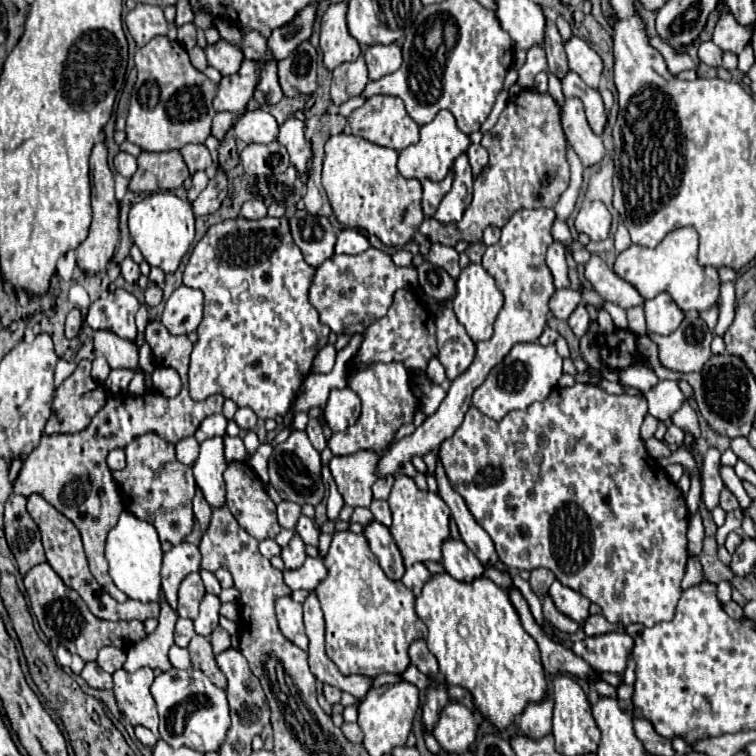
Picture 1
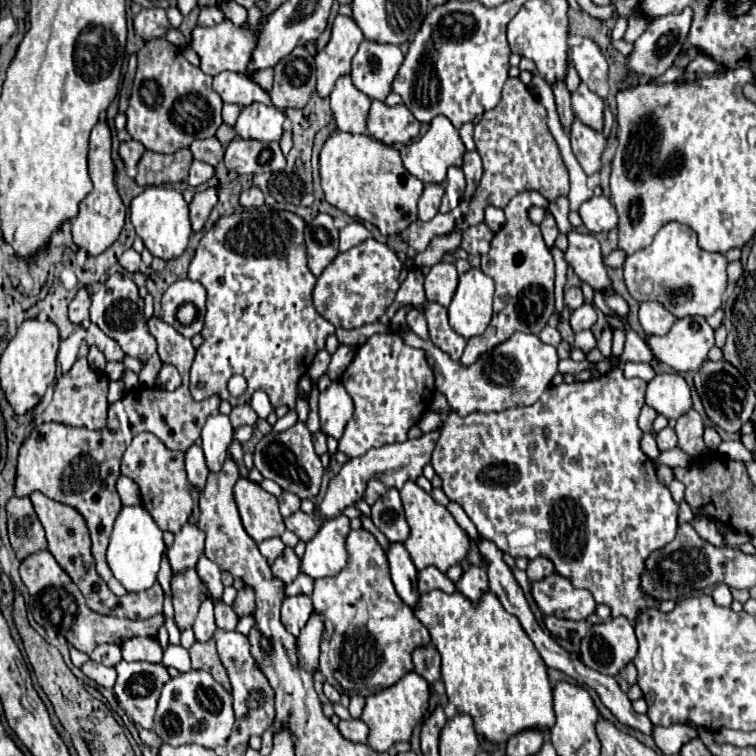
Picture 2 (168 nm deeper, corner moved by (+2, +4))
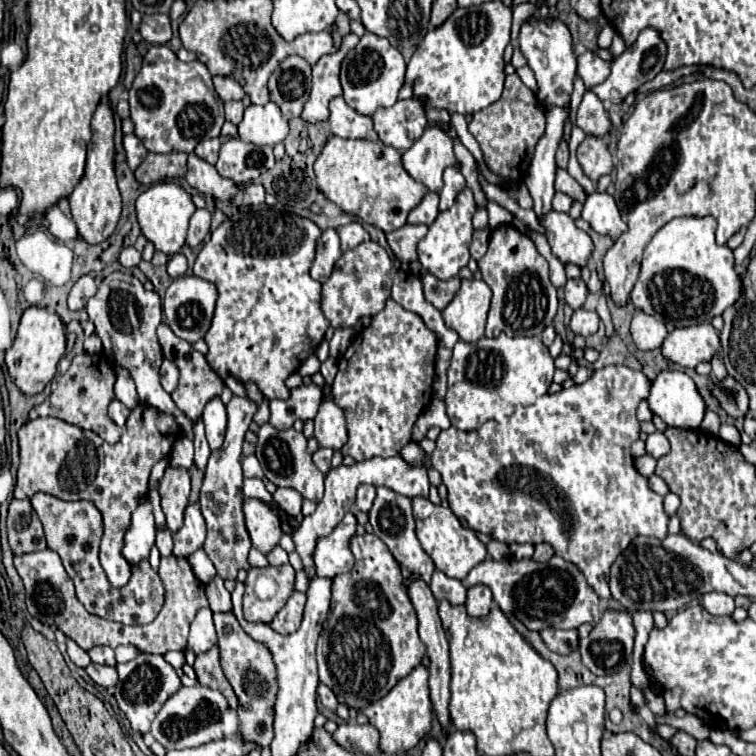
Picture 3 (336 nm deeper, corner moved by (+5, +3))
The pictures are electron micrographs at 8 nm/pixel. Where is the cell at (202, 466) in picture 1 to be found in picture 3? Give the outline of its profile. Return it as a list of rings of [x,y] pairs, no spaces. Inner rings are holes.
[[[213,397],[201,415],[203,423],[205,423],[205,431],[207,431],[207,441],[211,451],[219,449],[223,443],[223,435],[225,435],[225,427],[227,427],[227,413],[225,413],[225,405],[219,397]]]

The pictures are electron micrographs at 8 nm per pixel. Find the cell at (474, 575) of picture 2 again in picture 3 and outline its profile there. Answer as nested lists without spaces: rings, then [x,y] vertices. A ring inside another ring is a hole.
[[[475,585],[469,589],[467,593],[467,613],[471,617],[485,617],[491,607],[493,607],[493,595],[491,595],[491,589],[485,587],[485,585]]]

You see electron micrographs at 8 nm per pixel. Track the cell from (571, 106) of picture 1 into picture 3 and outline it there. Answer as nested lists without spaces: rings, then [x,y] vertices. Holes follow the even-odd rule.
[[[587,135],[583,139],[583,143],[577,147],[577,159],[579,159],[583,173],[593,183],[597,183],[597,179],[601,175],[613,173],[613,157],[611,157],[607,145],[599,137]]]

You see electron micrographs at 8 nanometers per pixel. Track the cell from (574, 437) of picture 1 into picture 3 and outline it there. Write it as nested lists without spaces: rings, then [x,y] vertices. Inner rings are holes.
[[[607,365],[599,371],[593,371],[593,375],[581,383],[581,385],[573,385],[571,389],[563,389],[559,393],[553,393],[553,395],[541,395],[533,405],[529,407],[517,407],[515,413],[511,415],[511,423],[507,425],[499,425],[495,421],[487,421],[481,429],[475,429],[475,431],[459,431],[455,427],[447,429],[447,431],[441,431],[439,439],[437,439],[437,449],[435,453],[429,457],[431,459],[431,467],[437,469],[443,477],[443,483],[449,491],[449,507],[451,511],[459,517],[459,519],[465,519],[467,525],[479,533],[485,533],[501,543],[549,543],[553,545],[555,553],[561,555],[565,561],[571,561],[579,567],[579,571],[585,575],[587,583],[595,589],[595,593],[601,597],[601,599],[611,599],[611,593],[609,593],[609,569],[613,565],[613,561],[617,559],[617,555],[627,549],[627,545],[637,537],[637,535],[649,535],[649,537],[657,537],[657,539],[663,539],[667,537],[667,521],[669,521],[669,515],[663,511],[663,497],[653,493],[647,485],[647,479],[643,475],[637,473],[637,469],[633,467],[633,457],[629,453],[629,447],[633,441],[637,441],[639,437],[639,427],[637,427],[637,417],[635,417],[635,411],[637,411],[637,405],[641,399],[647,399],[649,397],[649,387],[651,387],[651,381],[641,373],[641,371],[635,371],[627,365]]]

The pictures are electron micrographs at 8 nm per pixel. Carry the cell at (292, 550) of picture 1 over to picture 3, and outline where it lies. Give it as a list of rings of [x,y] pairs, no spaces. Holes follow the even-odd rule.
[[[289,563],[281,567],[269,565],[265,569],[249,569],[243,595],[245,621],[269,625],[291,597],[293,583],[295,571]]]

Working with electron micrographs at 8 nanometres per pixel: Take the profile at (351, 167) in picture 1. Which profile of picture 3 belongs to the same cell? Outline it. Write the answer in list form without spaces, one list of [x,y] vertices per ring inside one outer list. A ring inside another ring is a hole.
[[[331,137],[323,151],[317,155],[315,177],[319,191],[345,213],[355,215],[363,223],[375,225],[385,233],[395,231],[405,225],[407,215],[415,209],[427,187],[415,181],[401,163],[401,153],[393,147],[387,147],[383,141],[369,139],[341,139]]]

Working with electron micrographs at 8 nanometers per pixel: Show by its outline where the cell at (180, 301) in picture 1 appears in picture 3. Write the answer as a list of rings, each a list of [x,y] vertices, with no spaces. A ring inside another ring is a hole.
[[[195,275],[177,277],[169,285],[169,289],[163,297],[163,313],[167,317],[167,325],[171,327],[171,331],[177,337],[181,337],[189,343],[195,343],[195,341],[203,339],[205,333],[209,331],[213,311],[215,311],[215,301],[217,301],[217,287],[211,281],[205,281],[205,279],[195,277]]]

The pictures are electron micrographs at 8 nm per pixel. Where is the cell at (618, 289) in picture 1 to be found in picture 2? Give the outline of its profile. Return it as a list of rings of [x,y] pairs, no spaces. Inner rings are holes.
[[[572,230],[568,234],[568,242],[570,242],[570,246],[564,254],[566,254],[568,264],[574,268],[576,276],[582,282],[590,284],[594,290],[614,296],[616,292],[612,290],[612,280],[604,266],[604,256],[600,252],[598,240],[594,236],[578,234]]]

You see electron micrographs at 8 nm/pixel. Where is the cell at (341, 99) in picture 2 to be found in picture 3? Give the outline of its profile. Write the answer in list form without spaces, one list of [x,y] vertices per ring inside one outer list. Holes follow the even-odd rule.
[[[335,97],[329,103],[331,115],[329,115],[329,127],[331,133],[343,139],[371,139],[377,141],[377,131],[373,129],[373,119],[359,115],[355,109],[351,109],[343,97]]]

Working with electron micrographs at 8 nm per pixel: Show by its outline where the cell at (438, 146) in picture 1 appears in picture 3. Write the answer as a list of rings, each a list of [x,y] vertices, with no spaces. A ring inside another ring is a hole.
[[[427,127],[421,139],[403,153],[403,167],[407,173],[435,193],[443,187],[443,171],[449,165],[457,165],[453,141],[439,127]]]

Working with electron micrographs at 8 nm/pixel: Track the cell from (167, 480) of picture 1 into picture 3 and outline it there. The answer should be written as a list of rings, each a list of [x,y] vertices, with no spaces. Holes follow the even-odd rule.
[[[167,467],[161,479],[161,507],[167,517],[167,527],[175,533],[183,525],[183,511],[189,501],[189,475],[185,469]]]

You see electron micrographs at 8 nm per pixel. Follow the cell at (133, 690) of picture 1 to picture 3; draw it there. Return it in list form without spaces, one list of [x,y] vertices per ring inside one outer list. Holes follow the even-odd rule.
[[[139,653],[133,661],[127,661],[127,663],[117,665],[117,671],[119,671],[119,683],[117,683],[117,689],[115,689],[117,705],[127,715],[133,731],[147,733],[149,727],[151,727],[151,721],[159,713],[161,705],[173,693],[177,693],[177,689],[181,689],[183,683],[179,679],[177,671],[163,659],[163,655]]]

